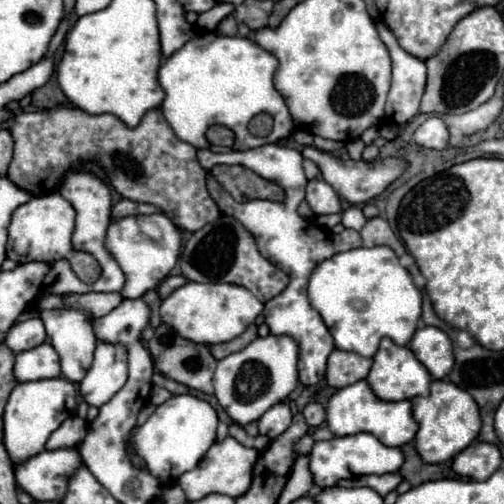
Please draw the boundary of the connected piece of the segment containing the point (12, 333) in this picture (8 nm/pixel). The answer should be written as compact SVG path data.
M35 317L35 319L27 319L27 321L15 323L7 333L5 345L11 351L21 353L21 351L33 349L33 347L37 347L37 345L41 345L45 341L47 341L47 333L45 333L43 321L39 317Z

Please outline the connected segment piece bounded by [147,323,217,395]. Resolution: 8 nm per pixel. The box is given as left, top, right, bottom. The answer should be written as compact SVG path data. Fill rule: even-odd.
M161 323L157 329L155 329L155 335L153 339L149 339L147 343L149 347L149 353L153 357L153 363L155 367L169 379L175 379L177 383L183 383L191 389L197 389L197 391L203 391L203 393L213 393L213 385L211 385L211 379L213 379L213 373L215 373L215 365L217 361L211 357L209 353L209 345L201 345L201 343L195 343L195 341L189 341L185 337L181 337L175 329L171 329L169 325Z

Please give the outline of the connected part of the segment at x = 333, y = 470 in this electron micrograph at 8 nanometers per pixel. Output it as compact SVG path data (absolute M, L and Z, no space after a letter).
M357 433L357 435L347 435L347 437L333 437L329 441L317 441L313 445L313 449L309 451L311 457L311 473L313 473L313 481L319 487L333 487L337 481L341 479L349 479L349 475L353 477L361 477L361 475L383 475L383 473L395 473L401 469L405 455L399 447L385 447L377 437L373 437L371 433Z

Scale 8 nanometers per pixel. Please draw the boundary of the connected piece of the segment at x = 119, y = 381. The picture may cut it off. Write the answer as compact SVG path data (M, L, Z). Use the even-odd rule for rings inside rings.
M99 341L95 349L93 365L79 383L83 399L99 407L107 403L127 381L127 349L121 343Z

